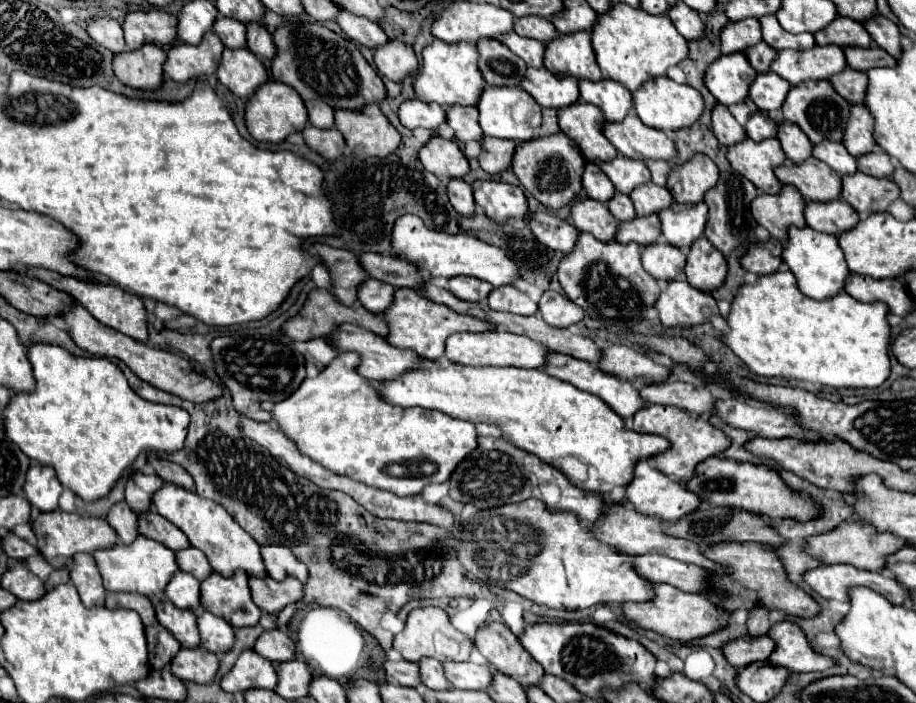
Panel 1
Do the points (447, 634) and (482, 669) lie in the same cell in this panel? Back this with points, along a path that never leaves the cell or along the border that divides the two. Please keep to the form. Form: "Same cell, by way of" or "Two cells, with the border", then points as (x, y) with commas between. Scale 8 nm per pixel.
Two cells, with the border (443, 663), (468, 662), (470, 659), (471, 652), (475, 648)

